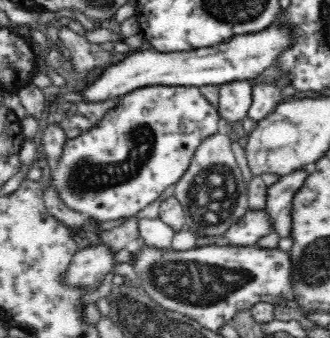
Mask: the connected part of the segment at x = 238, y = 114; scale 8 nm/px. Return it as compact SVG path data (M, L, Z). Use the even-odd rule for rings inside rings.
M249 80L220 85L218 114L225 124L244 121L252 104L252 86Z

